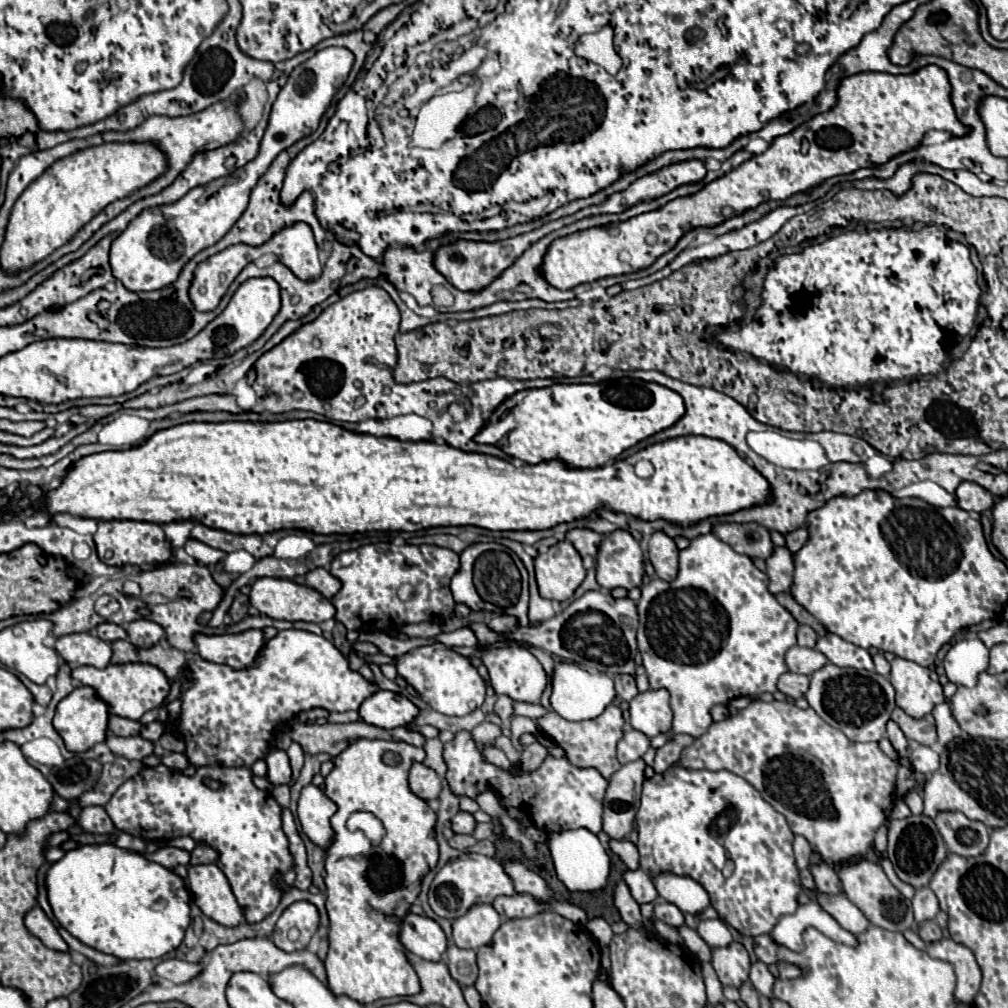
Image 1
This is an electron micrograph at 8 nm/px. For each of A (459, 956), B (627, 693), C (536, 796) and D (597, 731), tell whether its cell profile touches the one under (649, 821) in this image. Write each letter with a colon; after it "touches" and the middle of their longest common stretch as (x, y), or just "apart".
A: apart
B: apart
C: apart
D: apart

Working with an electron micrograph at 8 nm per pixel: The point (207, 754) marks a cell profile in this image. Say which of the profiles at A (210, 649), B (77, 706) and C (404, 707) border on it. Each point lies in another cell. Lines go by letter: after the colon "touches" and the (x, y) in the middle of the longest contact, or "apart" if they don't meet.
A: touches (232, 667)
B: apart
C: touches (367, 697)

